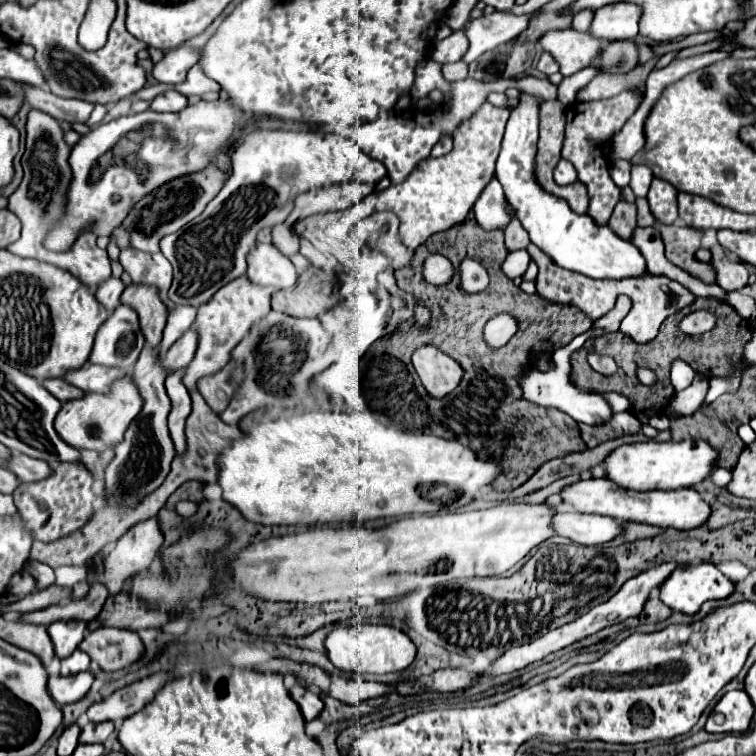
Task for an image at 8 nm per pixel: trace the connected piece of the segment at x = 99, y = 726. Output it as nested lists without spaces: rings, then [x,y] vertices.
[[[112,721],[104,723],[86,723],[80,733],[80,743],[102,743],[114,731]]]

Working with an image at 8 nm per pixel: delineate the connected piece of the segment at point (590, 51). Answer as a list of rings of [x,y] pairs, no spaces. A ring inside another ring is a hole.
[[[572,27],[544,33],[538,43],[560,65],[562,75],[572,75],[592,63],[600,55],[602,41],[590,33],[580,33]]]

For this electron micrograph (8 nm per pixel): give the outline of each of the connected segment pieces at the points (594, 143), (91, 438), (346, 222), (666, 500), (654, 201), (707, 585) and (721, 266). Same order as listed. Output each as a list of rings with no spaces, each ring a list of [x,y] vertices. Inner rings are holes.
[[[622,91],[620,95],[610,99],[600,99],[590,103],[576,101],[566,111],[566,137],[564,137],[562,157],[574,165],[578,181],[586,185],[590,199],[586,215],[592,217],[596,225],[608,225],[608,219],[620,199],[620,189],[614,185],[614,181],[608,175],[610,161],[604,155],[602,145],[608,143],[608,139],[620,131],[620,127],[630,119],[630,115],[638,109],[638,105],[640,105],[640,95],[636,91]]]
[[[126,375],[124,379],[116,381],[116,385],[112,385],[112,391],[108,395],[86,393],[82,399],[64,403],[54,419],[54,427],[60,439],[70,447],[94,449],[102,453],[106,447],[120,443],[130,421],[140,413],[140,407],[142,407],[142,397],[138,395],[130,375]]]
[[[484,103],[470,119],[462,121],[456,127],[452,135],[454,149],[450,153],[442,157],[428,157],[420,161],[416,165],[416,171],[412,171],[402,183],[390,185],[384,191],[376,191],[346,211],[324,215],[326,223],[312,225],[314,233],[320,233],[322,227],[322,231],[326,233],[340,233],[338,237],[344,237],[346,241],[350,229],[344,227],[354,227],[358,221],[372,215],[374,211],[392,211],[400,219],[400,243],[408,249],[416,249],[430,235],[462,223],[468,211],[474,207],[476,199],[480,197],[480,191],[488,185],[494,175],[494,165],[500,153],[508,115],[508,109]]]
[[[590,479],[578,481],[562,489],[562,503],[580,513],[600,513],[614,519],[648,523],[662,529],[694,529],[700,527],[710,517],[710,507],[700,499],[696,489],[676,489],[676,491],[630,491],[618,487],[610,479]]]
[[[654,179],[648,191],[648,203],[650,203],[650,211],[656,219],[656,225],[672,225],[678,217],[678,203],[676,203],[676,189],[662,181],[662,179]]]
[[[696,561],[690,565],[678,567],[660,587],[660,599],[672,611],[678,611],[684,615],[696,615],[700,611],[702,603],[712,601],[712,599],[726,599],[732,593],[734,593],[734,583],[728,577],[724,577],[712,563],[706,563],[706,561]]]
[[[720,245],[712,247],[712,261],[710,263],[716,271],[716,283],[724,291],[738,291],[748,283],[746,265],[738,257],[728,255]]]

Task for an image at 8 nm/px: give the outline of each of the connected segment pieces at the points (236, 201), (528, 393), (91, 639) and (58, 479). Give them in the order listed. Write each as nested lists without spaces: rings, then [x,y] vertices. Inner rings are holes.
[[[327,125],[312,131],[250,131],[232,153],[232,177],[208,203],[204,213],[160,241],[164,257],[174,267],[168,299],[176,305],[198,307],[220,287],[242,277],[246,273],[246,255],[256,243],[258,231],[284,223],[296,195],[352,179],[378,183],[386,175],[386,167],[346,137],[350,126]]]
[[[588,329],[586,333],[580,333],[578,337],[574,337],[574,341],[566,347],[560,347],[552,357],[554,357],[554,367],[546,373],[540,373],[538,369],[532,369],[528,371],[526,375],[522,375],[520,383],[522,383],[522,391],[524,391],[524,397],[536,405],[542,405],[542,407],[556,407],[564,413],[568,413],[574,421],[578,423],[586,423],[586,425],[604,425],[612,419],[614,411],[610,407],[610,403],[598,395],[598,393],[582,393],[582,391],[576,391],[576,387],[572,387],[570,379],[568,379],[568,373],[570,373],[570,353],[576,351],[578,347],[582,347],[590,337],[600,337],[602,331],[600,329]]]
[[[100,627],[96,631],[90,631],[78,649],[96,661],[102,671],[110,673],[136,663],[144,653],[136,631],[118,627]]]
[[[60,463],[54,467],[54,475],[42,479],[38,483],[20,483],[14,491],[14,503],[18,507],[24,529],[32,535],[34,541],[56,541],[84,525],[92,513],[92,501],[96,495],[92,493],[92,473],[82,465],[66,465]]]

